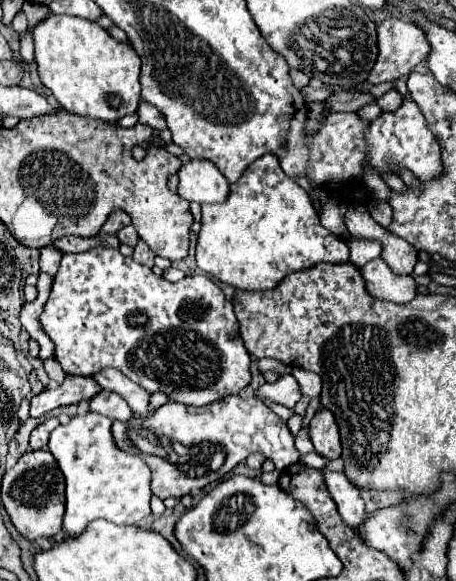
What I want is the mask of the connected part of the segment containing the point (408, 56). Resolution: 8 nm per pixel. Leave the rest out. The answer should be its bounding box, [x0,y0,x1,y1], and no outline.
[368,18,430,84]

